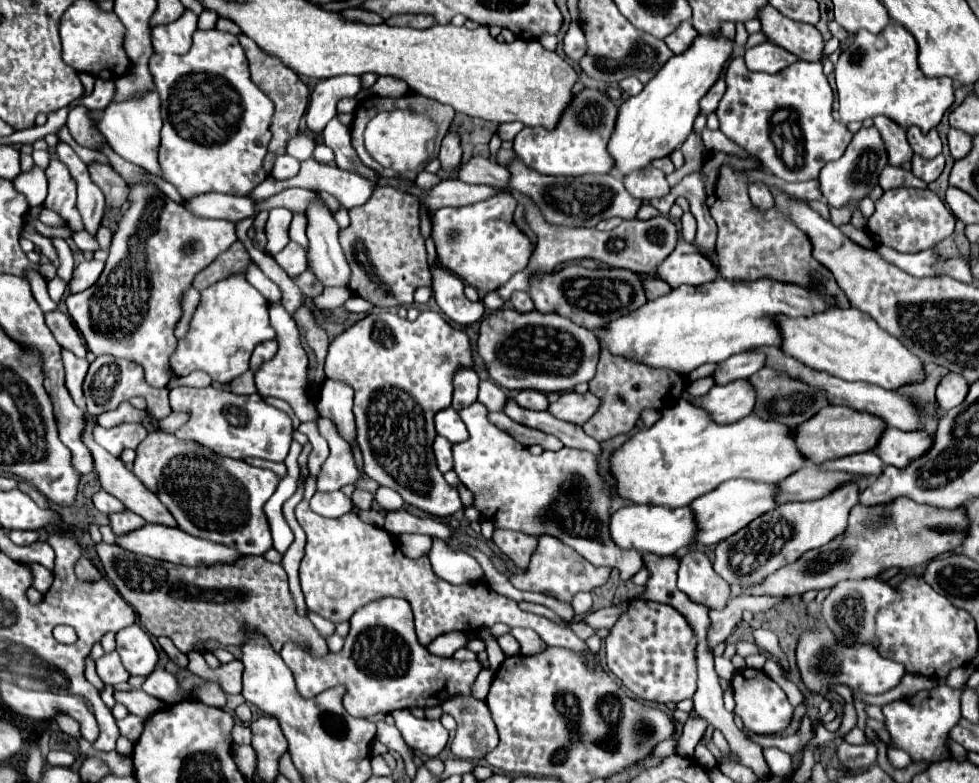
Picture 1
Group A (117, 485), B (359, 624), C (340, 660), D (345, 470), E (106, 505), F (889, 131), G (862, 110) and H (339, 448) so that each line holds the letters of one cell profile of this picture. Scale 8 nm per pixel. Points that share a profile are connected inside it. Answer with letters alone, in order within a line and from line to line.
A
B C
D H
E
F
G

